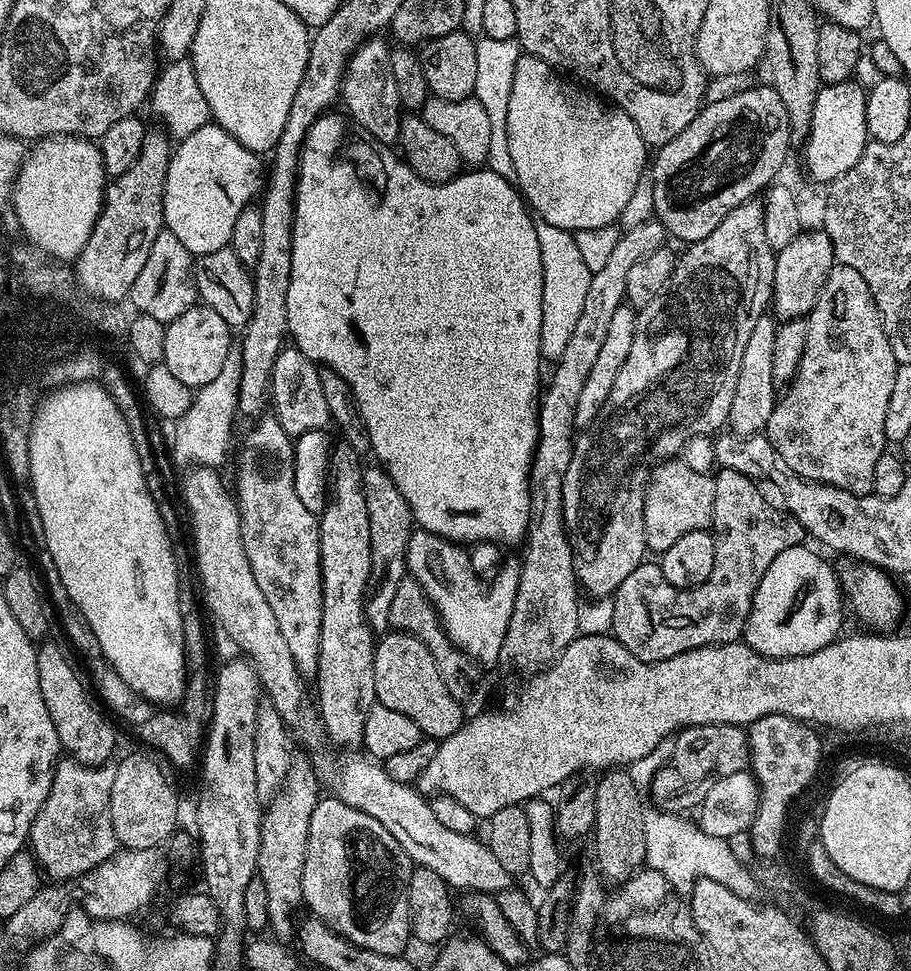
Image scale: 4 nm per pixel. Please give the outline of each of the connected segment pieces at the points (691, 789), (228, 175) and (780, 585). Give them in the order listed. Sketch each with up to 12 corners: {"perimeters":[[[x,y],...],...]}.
{"perimeters":[[[739,724],[677,731],[654,774],[661,812],[684,814],[749,767]],[[215,122],[175,145],[164,226],[193,257],[231,241],[266,164]],[[803,543],[762,574],[743,643],[774,660],[842,632],[837,569]]]}

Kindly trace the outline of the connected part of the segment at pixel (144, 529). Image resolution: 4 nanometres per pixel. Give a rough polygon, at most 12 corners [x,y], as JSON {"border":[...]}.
{"border":[[99,382],[39,401],[43,547],[107,667],[184,697],[178,570]]}

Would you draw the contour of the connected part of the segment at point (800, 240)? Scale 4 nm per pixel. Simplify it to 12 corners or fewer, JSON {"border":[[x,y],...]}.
{"border":[[823,230],[776,253],[771,311],[807,318],[837,263]]}

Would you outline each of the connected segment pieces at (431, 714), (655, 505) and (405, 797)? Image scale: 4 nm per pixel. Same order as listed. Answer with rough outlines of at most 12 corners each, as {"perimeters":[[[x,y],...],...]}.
{"perimeters":[[[376,640],[377,704],[436,742],[466,719],[421,640]],[[663,461],[644,494],[648,552],[711,529],[713,477]],[[216,468],[184,480],[207,615],[241,648],[335,799],[449,889],[513,873],[367,755],[335,760]]]}

